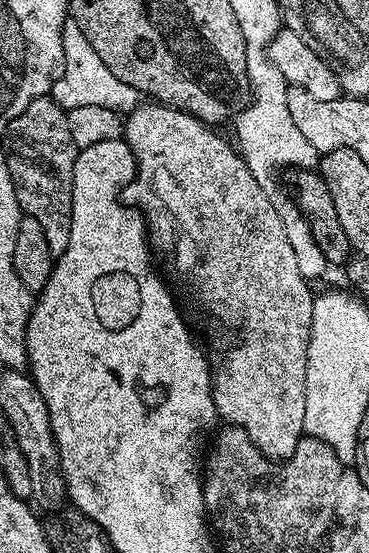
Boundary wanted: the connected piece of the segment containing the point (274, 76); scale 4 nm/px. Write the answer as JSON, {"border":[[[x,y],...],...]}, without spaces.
{"border":[[[247,52],[247,72],[251,83],[252,102],[245,111],[237,115],[233,121],[237,135],[237,147],[246,163],[246,167],[253,174],[254,180],[261,185],[262,192],[269,198],[269,203],[277,212],[281,225],[285,228],[285,235],[296,254],[297,269],[309,281],[321,276],[328,270],[329,264],[325,255],[317,246],[313,233],[309,230],[309,223],[300,212],[294,199],[278,182],[279,169],[314,170],[320,161],[321,153],[307,142],[302,136],[301,129],[290,116],[288,89],[289,84],[279,69],[271,66],[266,52]]]}

